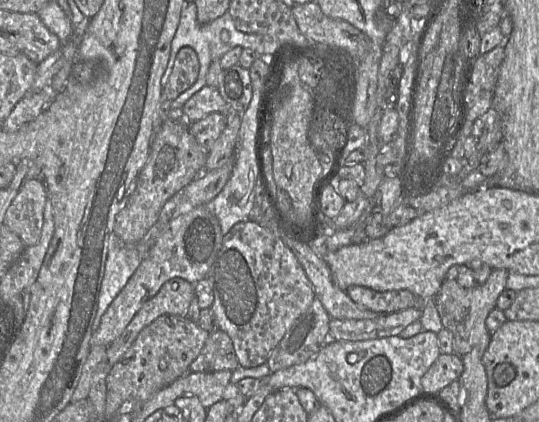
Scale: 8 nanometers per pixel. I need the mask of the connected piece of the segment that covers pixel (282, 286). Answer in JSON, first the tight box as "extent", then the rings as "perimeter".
{"extent":[207,222,316,368],"perimeter":[[[258,222],[235,224],[223,236],[221,248],[207,278],[211,282],[214,301],[211,310],[219,330],[231,338],[240,366],[254,368],[267,362],[271,351],[279,344],[294,321],[316,298],[312,283],[292,250],[282,239]]]}

